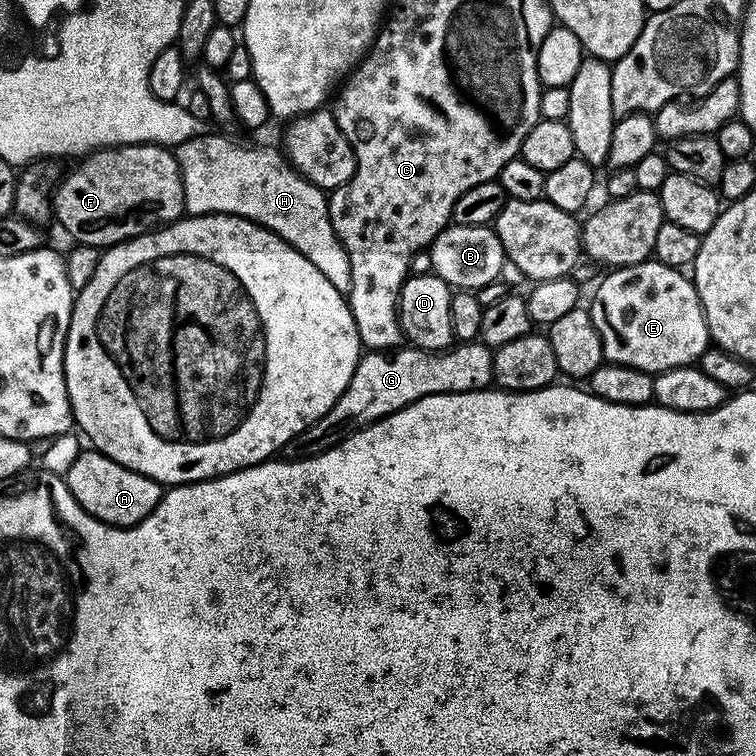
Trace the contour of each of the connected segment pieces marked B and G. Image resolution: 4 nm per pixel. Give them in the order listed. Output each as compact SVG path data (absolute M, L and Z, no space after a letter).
M452 224L441 230L430 245L432 252L431 271L443 278L453 289L477 290L500 280L500 271L505 262L504 247L495 227L479 224L466 226Z
M460 342L442 352L401 346L382 352L365 351L338 402L312 423L308 431L295 436L284 449L285 460L317 456L345 440L352 432L362 430L414 402L434 394L478 392L493 383L493 349L479 342Z

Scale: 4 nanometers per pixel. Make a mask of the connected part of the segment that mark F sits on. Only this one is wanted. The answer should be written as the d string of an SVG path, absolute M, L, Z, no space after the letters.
M122 144L119 148L102 148L85 155L77 164L80 165L69 176L67 173L57 183L52 194L55 223L60 223L73 236L76 244L89 244L101 250L111 248L113 244L143 236L185 215L180 167L167 147L159 144Z

